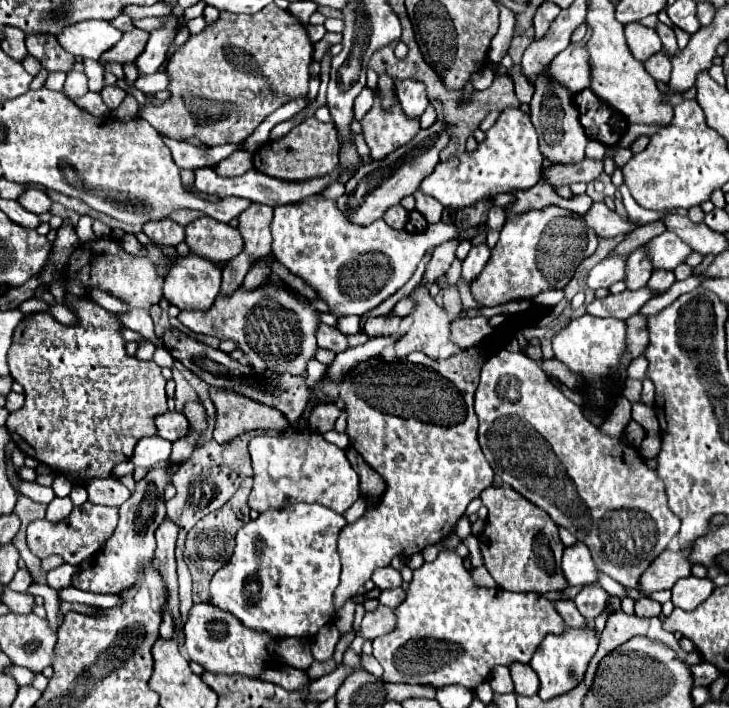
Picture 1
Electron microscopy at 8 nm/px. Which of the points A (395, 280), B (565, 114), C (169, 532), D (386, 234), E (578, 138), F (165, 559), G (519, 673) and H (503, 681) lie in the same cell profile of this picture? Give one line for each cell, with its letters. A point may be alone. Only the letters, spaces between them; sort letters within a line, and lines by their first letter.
A D
B E
C F
G
H

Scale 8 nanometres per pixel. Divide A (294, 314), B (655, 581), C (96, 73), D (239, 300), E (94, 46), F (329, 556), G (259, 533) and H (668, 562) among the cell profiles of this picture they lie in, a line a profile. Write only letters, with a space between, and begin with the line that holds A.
A D
B H
C
E
F G

